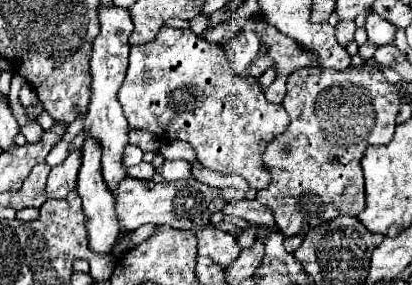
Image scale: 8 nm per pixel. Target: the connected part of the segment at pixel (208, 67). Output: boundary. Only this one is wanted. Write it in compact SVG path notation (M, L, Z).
M161 28L155 40L141 46L131 46L129 68L117 96L131 130L145 130L159 136L161 140L185 140L193 146L197 160L205 168L215 170L223 176L239 174L255 190L261 190L271 182L261 154L265 150L265 144L289 126L289 114L281 104L271 104L265 100L265 94L257 86L255 78L237 78L237 74L233 74L233 68L229 66L229 58L225 58L225 48L221 44L207 42L205 38L199 38L189 30Z

